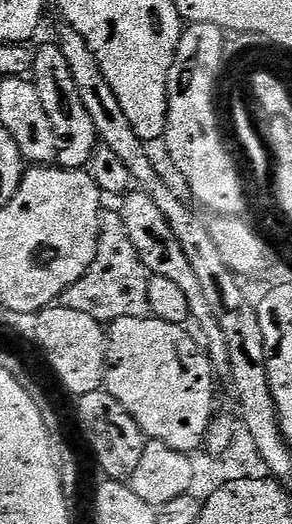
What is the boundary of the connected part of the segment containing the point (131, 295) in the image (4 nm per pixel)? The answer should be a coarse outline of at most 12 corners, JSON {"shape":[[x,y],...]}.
{"shape":[[118,210],[62,306],[110,325],[151,315],[152,274]]}

